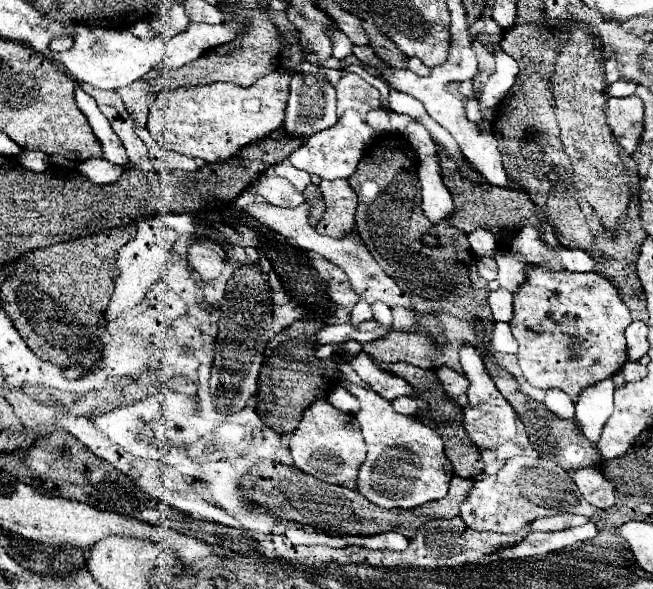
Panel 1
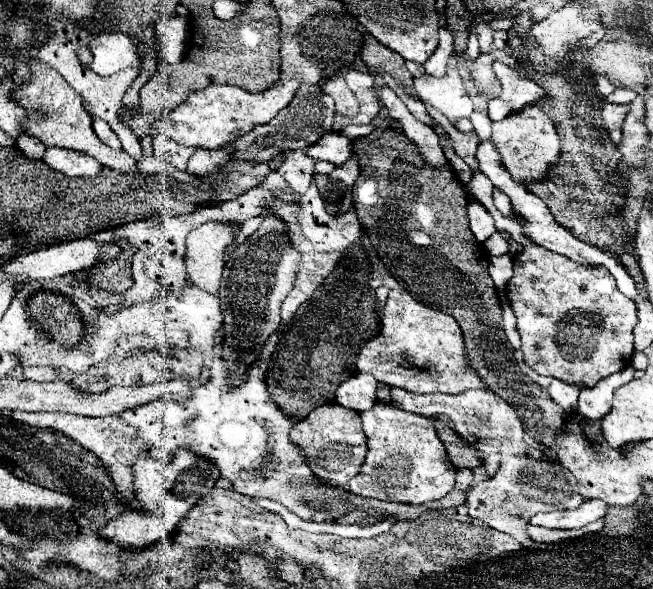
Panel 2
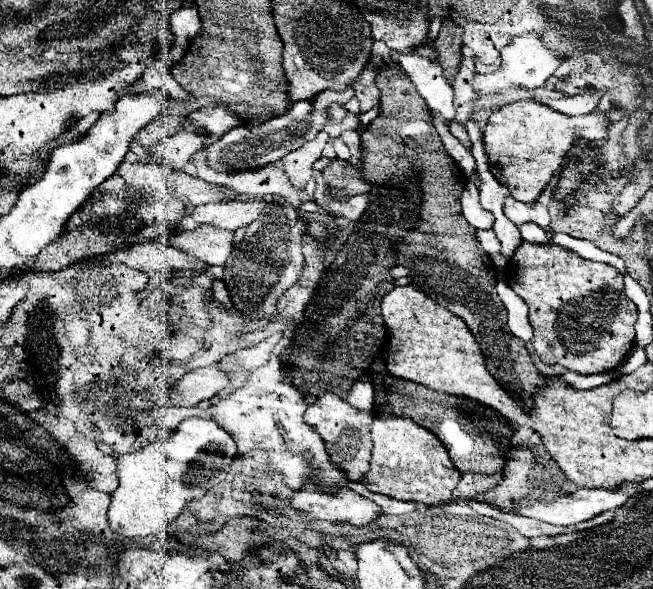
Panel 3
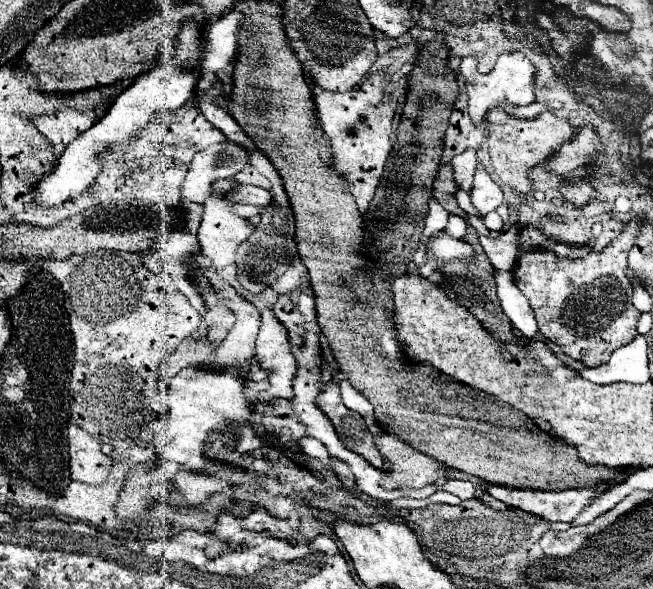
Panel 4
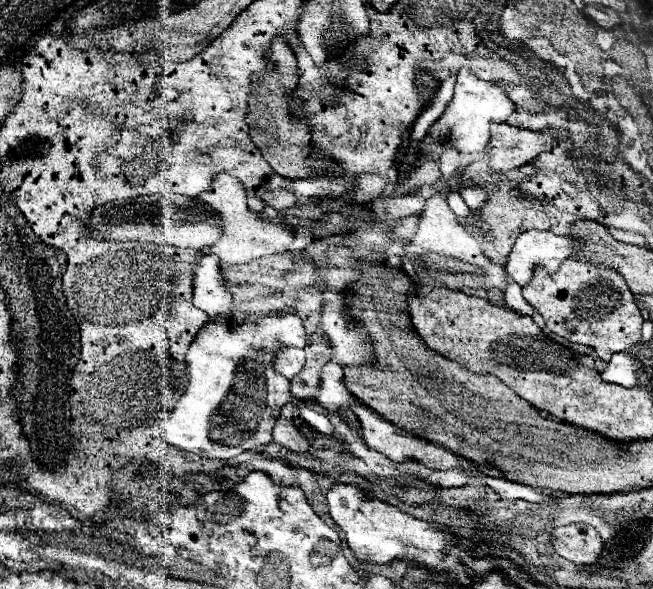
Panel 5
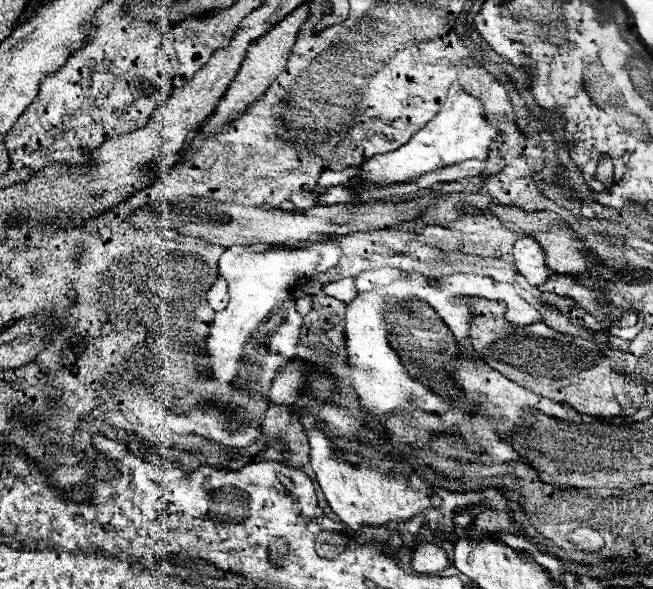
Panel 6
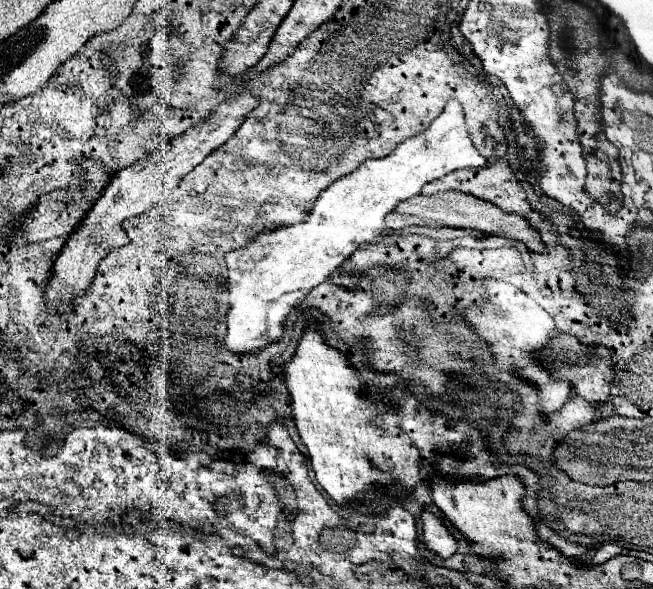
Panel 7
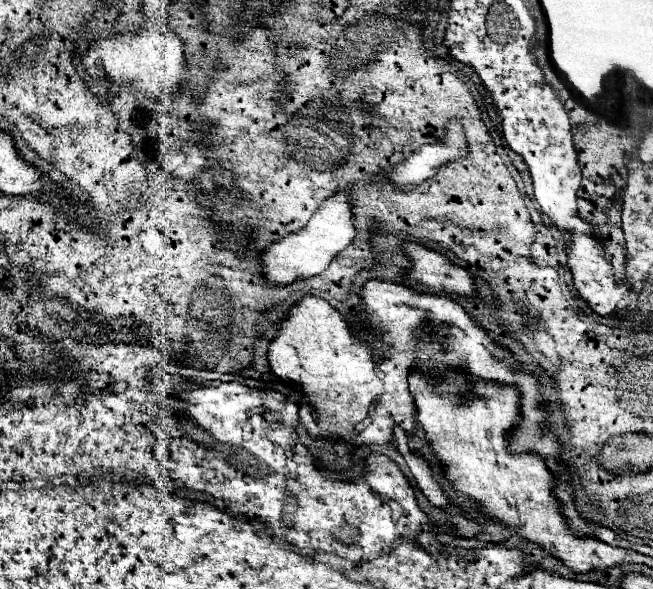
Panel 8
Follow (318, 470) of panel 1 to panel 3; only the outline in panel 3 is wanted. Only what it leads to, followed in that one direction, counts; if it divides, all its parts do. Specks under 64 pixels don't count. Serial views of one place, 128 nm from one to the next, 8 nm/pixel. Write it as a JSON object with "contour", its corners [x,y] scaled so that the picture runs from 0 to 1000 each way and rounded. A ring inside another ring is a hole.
{"contour":[[[496,669],[484,676],[466,699],[466,716],[490,737],[490,744],[499,754],[505,784],[518,791],[533,815],[554,815],[557,805],[564,801],[567,771],[570,771],[570,747],[567,747],[570,713],[573,713],[570,696],[545,696],[530,679],[511,669]]]}

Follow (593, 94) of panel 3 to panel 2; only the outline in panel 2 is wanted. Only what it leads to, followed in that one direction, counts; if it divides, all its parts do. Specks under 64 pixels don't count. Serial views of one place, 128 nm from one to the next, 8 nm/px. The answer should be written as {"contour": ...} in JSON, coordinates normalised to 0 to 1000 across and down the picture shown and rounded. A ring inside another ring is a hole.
{"contour":[[[757,105],[757,122],[766,132],[769,160],[747,173],[750,204],[769,204],[784,187],[796,187],[799,180],[806,180],[818,170],[830,170],[836,163],[836,156],[824,143],[802,132],[790,119],[778,115],[775,109]],[[913,129],[913,160],[916,160],[916,166],[928,166],[937,153],[940,153],[940,143],[934,143],[928,129]]]}

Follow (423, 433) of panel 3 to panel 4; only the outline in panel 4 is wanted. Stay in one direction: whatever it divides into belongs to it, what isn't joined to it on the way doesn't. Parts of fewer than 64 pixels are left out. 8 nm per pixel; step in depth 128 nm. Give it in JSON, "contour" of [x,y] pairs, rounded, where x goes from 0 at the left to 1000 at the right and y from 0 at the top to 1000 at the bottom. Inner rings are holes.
{"contour":[[[588,733],[576,740],[573,750],[582,774],[588,778],[588,788],[594,788],[594,795],[588,795],[594,808],[582,818],[582,825],[591,832],[649,829],[655,822],[692,812],[680,788],[640,767],[628,754],[609,747],[603,737]]]}

